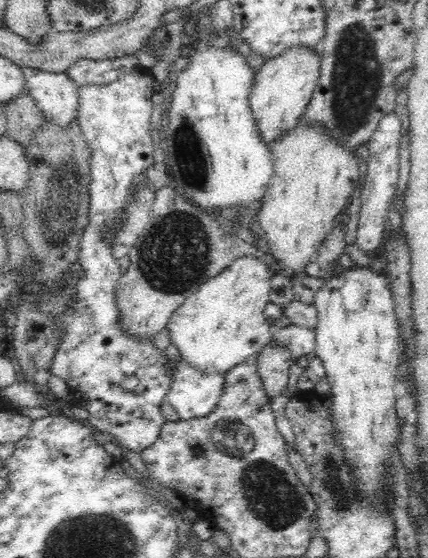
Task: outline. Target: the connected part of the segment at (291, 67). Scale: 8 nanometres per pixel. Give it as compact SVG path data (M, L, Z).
M292 47L274 59L263 62L252 81L248 106L256 121L262 140L269 145L280 137L294 131L307 109L318 83L321 69L321 54L310 47Z

